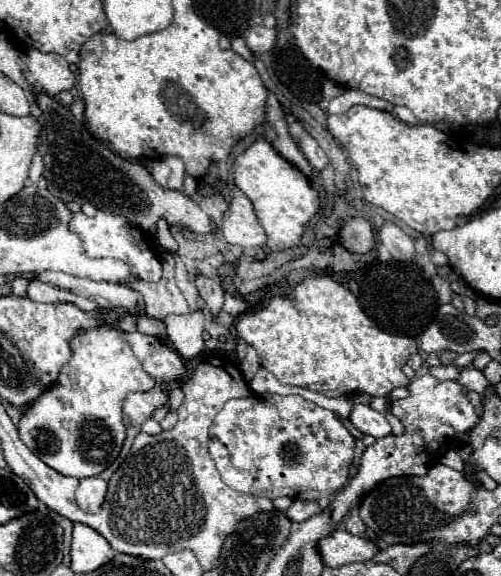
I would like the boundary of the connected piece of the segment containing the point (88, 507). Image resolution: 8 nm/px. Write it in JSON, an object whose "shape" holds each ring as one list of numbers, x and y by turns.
{"shape":[[86,477,80,479,80,485,76,489,76,503,82,511,86,513,96,513,100,511,104,497,106,497,108,483,100,477]]}

